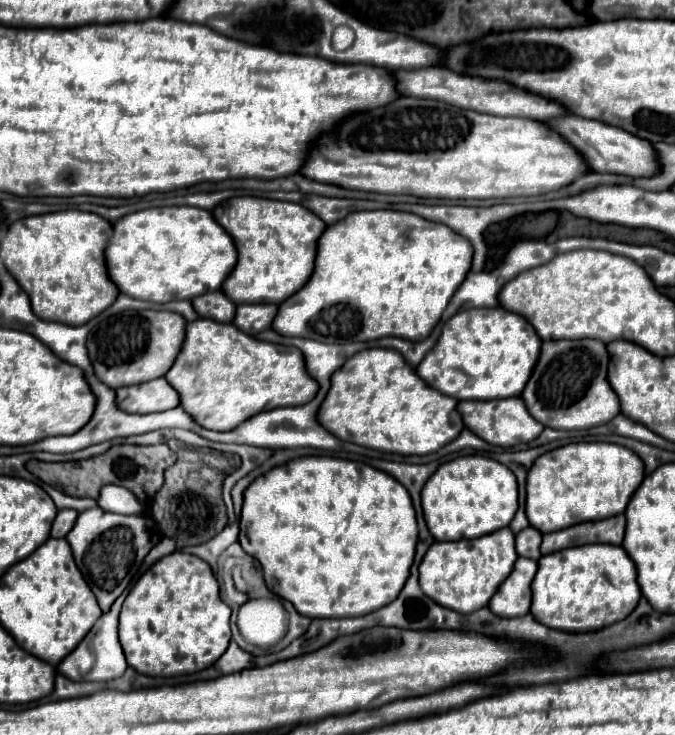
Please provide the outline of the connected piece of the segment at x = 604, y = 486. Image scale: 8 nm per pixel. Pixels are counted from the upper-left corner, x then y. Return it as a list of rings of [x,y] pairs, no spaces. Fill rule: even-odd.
[[[579,442],[545,452],[527,474],[527,518],[533,528],[555,532],[581,520],[601,520],[621,514],[643,480],[641,458],[625,446]]]

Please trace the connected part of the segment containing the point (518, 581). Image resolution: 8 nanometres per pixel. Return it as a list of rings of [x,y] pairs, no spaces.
[[[517,558],[511,574],[505,578],[501,588],[489,600],[489,608],[493,614],[503,618],[525,616],[531,606],[531,580],[537,572],[535,560]]]

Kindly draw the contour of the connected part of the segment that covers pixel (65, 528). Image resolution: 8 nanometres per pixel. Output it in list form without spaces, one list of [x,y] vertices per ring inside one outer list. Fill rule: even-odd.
[[[59,510],[53,528],[51,528],[51,536],[53,538],[65,538],[69,534],[69,530],[73,528],[77,520],[77,512],[75,510]]]

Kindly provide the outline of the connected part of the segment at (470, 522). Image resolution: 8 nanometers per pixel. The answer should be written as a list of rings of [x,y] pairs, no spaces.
[[[461,456],[445,462],[425,482],[421,506],[435,540],[471,540],[505,528],[517,512],[517,480],[513,472],[485,456]]]

